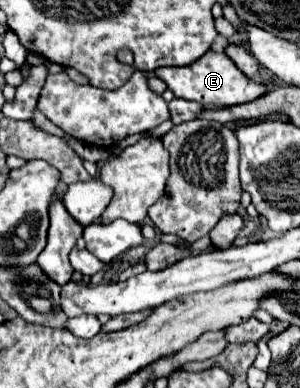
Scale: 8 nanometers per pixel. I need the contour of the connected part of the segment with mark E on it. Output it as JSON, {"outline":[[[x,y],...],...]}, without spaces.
{"outline":[[[214,51],[204,53],[192,65],[162,67],[162,69],[156,69],[154,73],[156,73],[156,77],[160,77],[168,85],[168,89],[174,93],[174,97],[180,97],[180,99],[186,99],[186,101],[196,101],[200,105],[230,107],[230,105],[254,101],[254,99],[258,99],[260,95],[264,95],[268,91],[266,85],[244,77],[242,71],[224,53],[214,53]]]}

